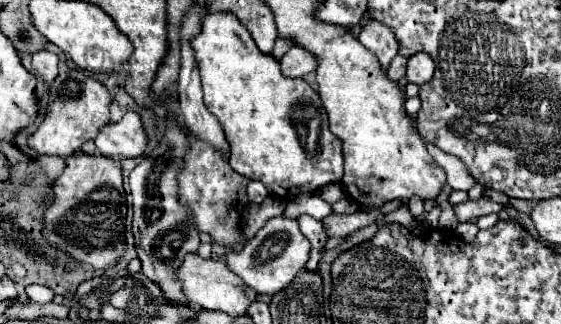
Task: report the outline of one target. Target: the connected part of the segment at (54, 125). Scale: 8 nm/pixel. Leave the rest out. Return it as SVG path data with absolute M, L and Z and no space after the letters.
M69 70L55 78L51 90L49 90L49 108L45 114L45 120L27 138L27 144L37 154L47 156L73 156L87 140L95 140L99 130L109 124L109 106L111 96L107 88L95 80L93 76L81 74L81 70Z

